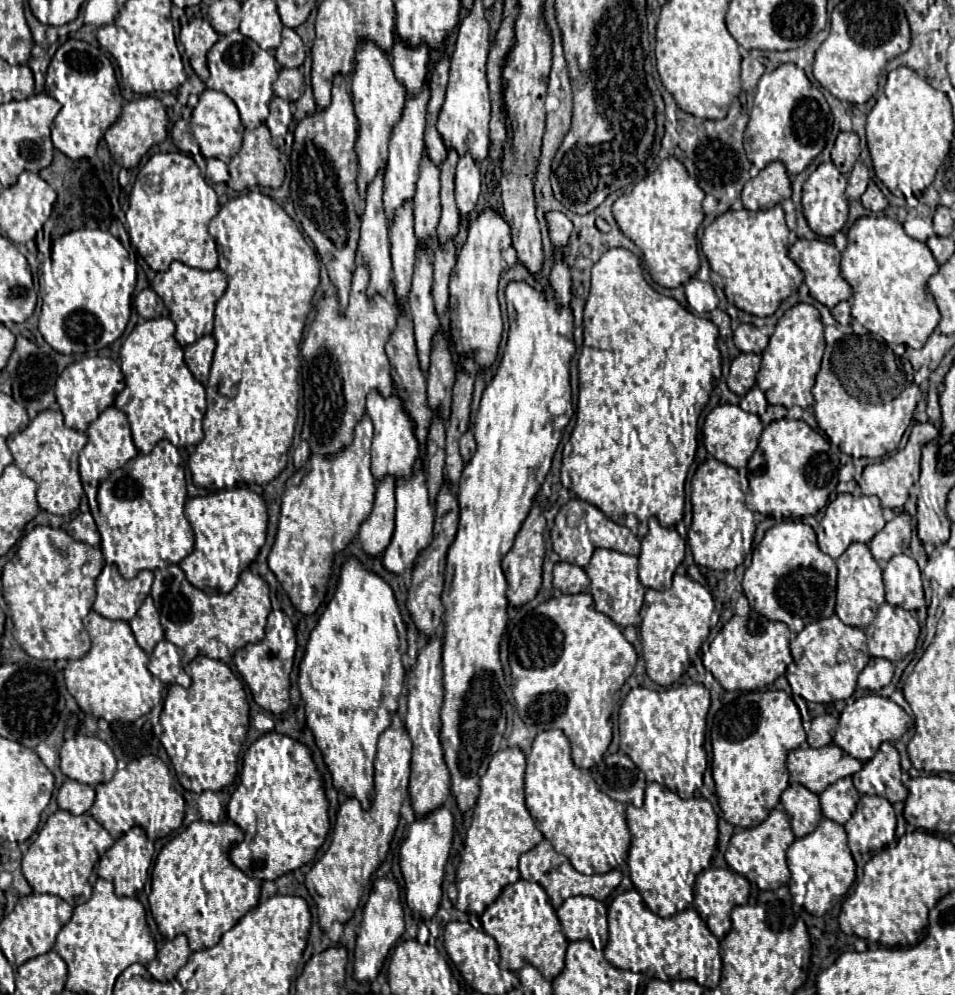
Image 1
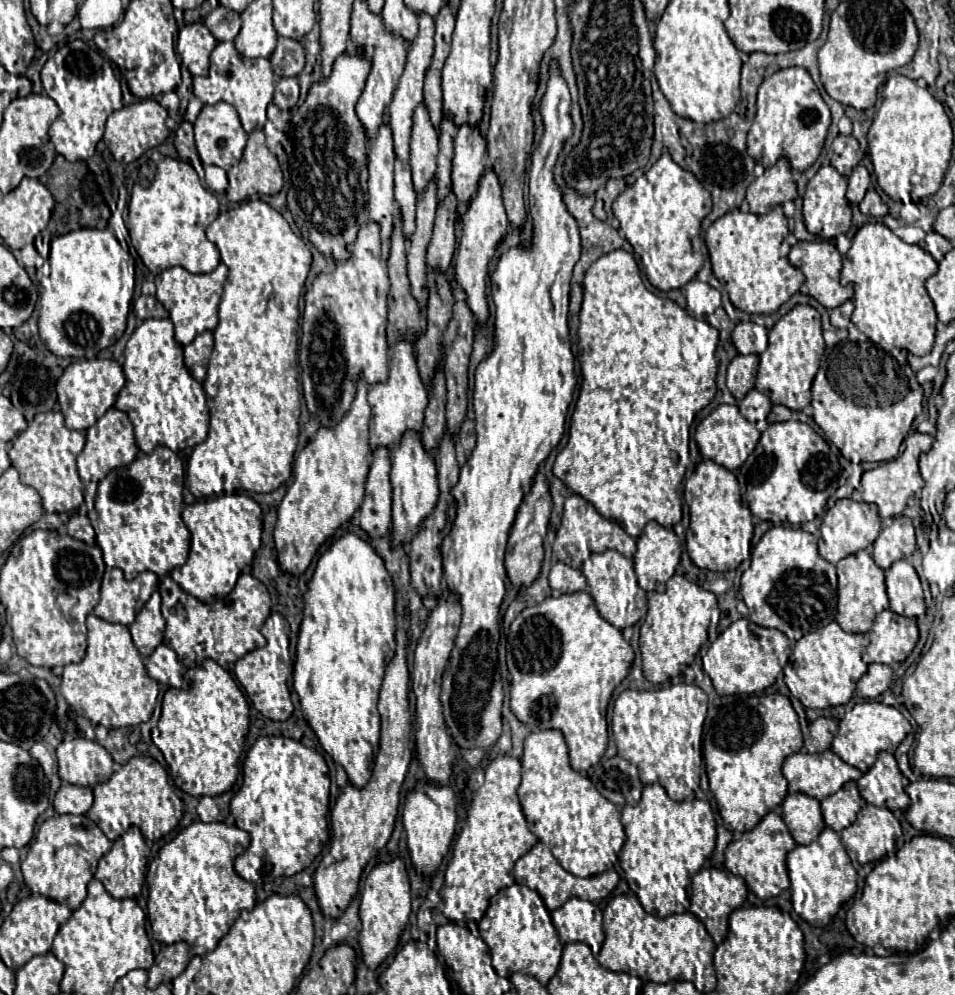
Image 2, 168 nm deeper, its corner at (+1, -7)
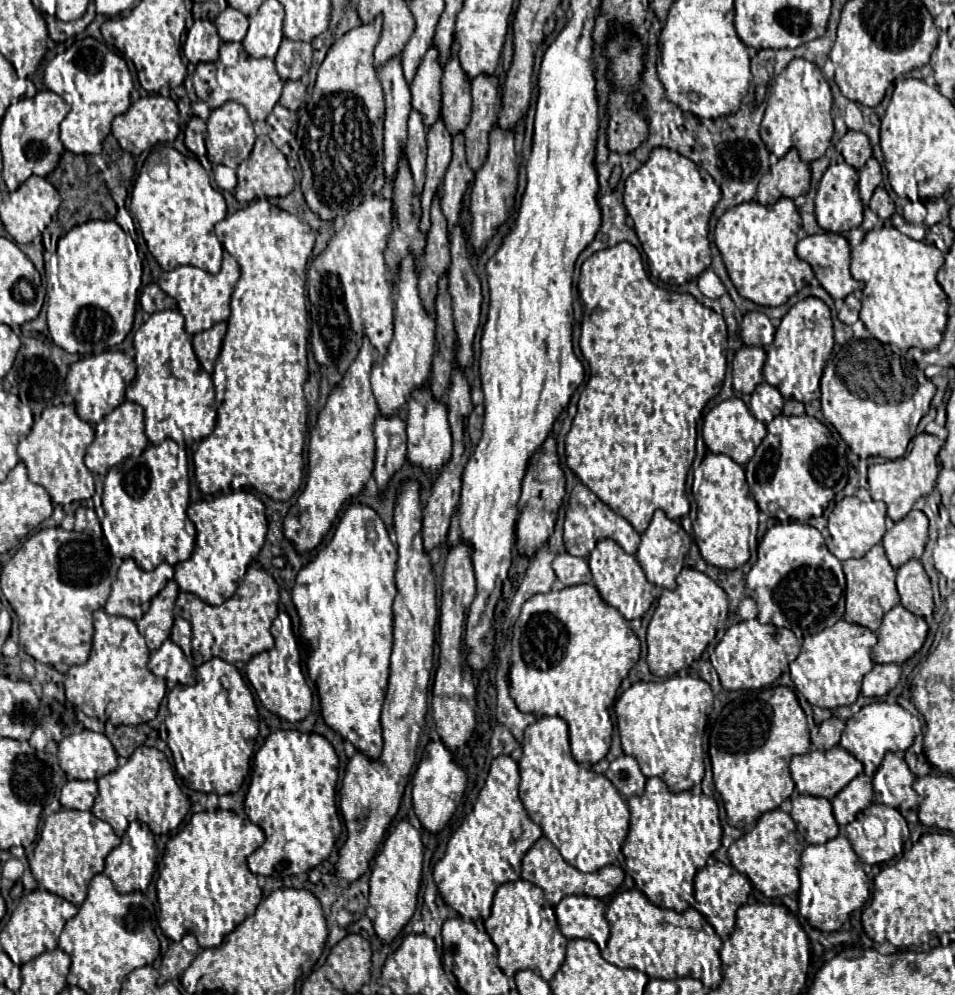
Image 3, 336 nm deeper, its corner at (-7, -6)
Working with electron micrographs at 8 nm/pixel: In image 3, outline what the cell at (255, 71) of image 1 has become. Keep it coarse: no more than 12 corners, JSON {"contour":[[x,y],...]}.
{"contour":[[222,43],[194,73],[210,109],[242,103],[254,123],[278,103],[284,81],[268,57]]}

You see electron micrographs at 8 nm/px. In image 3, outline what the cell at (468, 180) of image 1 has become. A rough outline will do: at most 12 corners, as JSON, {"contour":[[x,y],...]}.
{"contour":[[498,79],[472,81],[472,119],[464,131],[476,173],[488,155],[498,113]]}

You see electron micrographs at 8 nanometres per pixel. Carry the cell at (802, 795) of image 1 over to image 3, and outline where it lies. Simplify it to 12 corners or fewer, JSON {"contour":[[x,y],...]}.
{"contour":[[798,795],[790,815],[808,843],[840,833],[824,797]]}

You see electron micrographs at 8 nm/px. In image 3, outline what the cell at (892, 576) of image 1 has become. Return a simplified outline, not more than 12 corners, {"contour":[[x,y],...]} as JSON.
{"contour":[[918,559],[896,571],[902,605],[920,617],[934,611],[930,579]]}

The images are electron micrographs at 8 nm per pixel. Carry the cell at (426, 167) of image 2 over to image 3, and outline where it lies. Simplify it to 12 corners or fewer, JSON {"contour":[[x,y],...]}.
{"contour":[[428,49],[410,85],[412,109],[432,125],[440,117],[442,67]]}

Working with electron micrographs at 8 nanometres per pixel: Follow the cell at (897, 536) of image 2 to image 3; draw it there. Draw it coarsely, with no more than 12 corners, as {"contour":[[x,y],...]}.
{"contour":[[912,509],[886,531],[882,545],[894,569],[920,559],[928,517]]}

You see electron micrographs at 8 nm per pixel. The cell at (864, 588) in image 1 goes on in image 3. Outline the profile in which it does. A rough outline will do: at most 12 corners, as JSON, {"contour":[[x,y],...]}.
{"contour":[[884,547],[844,561],[848,623],[870,631],[900,603]]}

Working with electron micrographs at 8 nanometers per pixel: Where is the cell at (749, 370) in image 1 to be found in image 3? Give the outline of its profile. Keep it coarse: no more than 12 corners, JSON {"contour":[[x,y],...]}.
{"contour":[[742,347],[732,363],[734,389],[748,395],[762,383],[766,351]]}

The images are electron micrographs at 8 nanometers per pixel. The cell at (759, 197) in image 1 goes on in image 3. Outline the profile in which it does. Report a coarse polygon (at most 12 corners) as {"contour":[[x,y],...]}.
{"contour":[[790,149],[760,179],[758,203],[796,199],[810,169]]}

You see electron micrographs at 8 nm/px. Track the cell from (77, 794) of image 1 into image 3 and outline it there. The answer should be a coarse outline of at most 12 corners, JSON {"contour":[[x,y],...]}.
{"contour":[[68,781],[64,809],[90,811],[98,795],[96,781]]}

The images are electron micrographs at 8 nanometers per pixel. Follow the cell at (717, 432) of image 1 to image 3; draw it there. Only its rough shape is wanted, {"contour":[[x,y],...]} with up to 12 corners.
{"contour":[[738,397],[718,403],[702,423],[712,453],[746,465],[766,437]]}

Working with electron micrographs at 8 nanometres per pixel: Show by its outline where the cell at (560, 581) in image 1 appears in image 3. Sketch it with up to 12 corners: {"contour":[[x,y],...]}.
{"contour":[[558,553],[552,567],[568,587],[592,581],[588,561]]}

